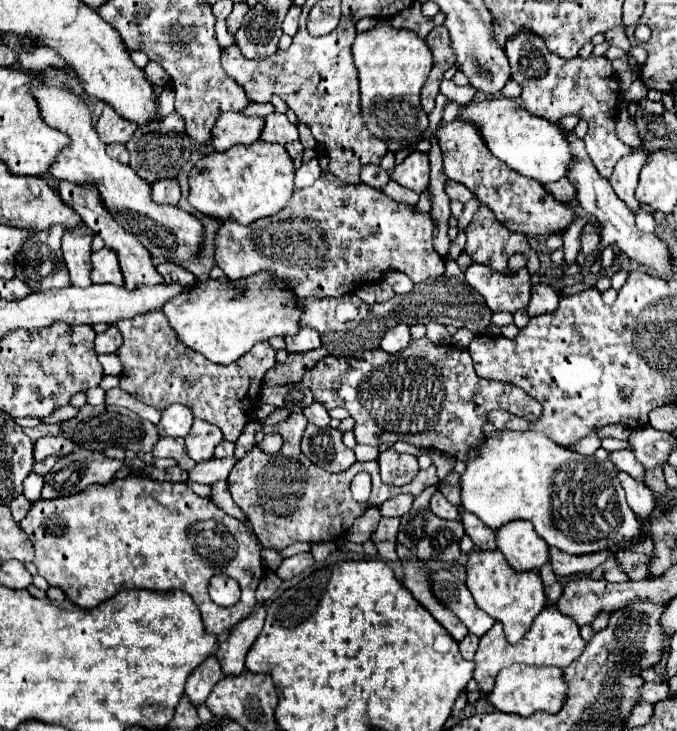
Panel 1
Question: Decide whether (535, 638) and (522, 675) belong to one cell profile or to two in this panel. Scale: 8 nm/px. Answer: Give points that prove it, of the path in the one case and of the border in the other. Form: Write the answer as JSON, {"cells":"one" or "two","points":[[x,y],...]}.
{"cells":"two","points":[[484,696],[493,689],[499,672],[513,664],[552,666],[563,669]]}

